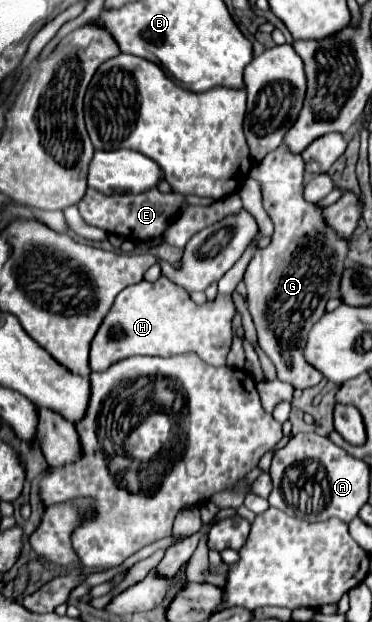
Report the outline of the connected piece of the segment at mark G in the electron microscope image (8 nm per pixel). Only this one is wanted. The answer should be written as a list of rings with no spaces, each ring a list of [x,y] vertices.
[[[283,144],[275,150],[269,152],[263,162],[255,168],[251,168],[251,176],[261,182],[261,192],[263,192],[263,208],[271,216],[275,224],[275,232],[271,236],[271,244],[259,252],[255,252],[253,260],[247,266],[245,272],[245,286],[247,286],[247,304],[249,312],[253,316],[255,328],[257,328],[257,338],[261,350],[271,358],[271,362],[277,368],[277,378],[283,382],[293,384],[295,388],[309,388],[315,386],[323,374],[317,368],[311,368],[307,360],[303,360],[303,344],[307,342],[307,332],[313,328],[313,324],[325,314],[327,300],[335,294],[339,296],[339,280],[345,270],[345,260],[349,252],[349,238],[339,240],[327,224],[323,224],[323,208],[317,204],[311,204],[303,198],[303,174],[305,174],[305,164],[301,156],[295,156],[283,148]]]

